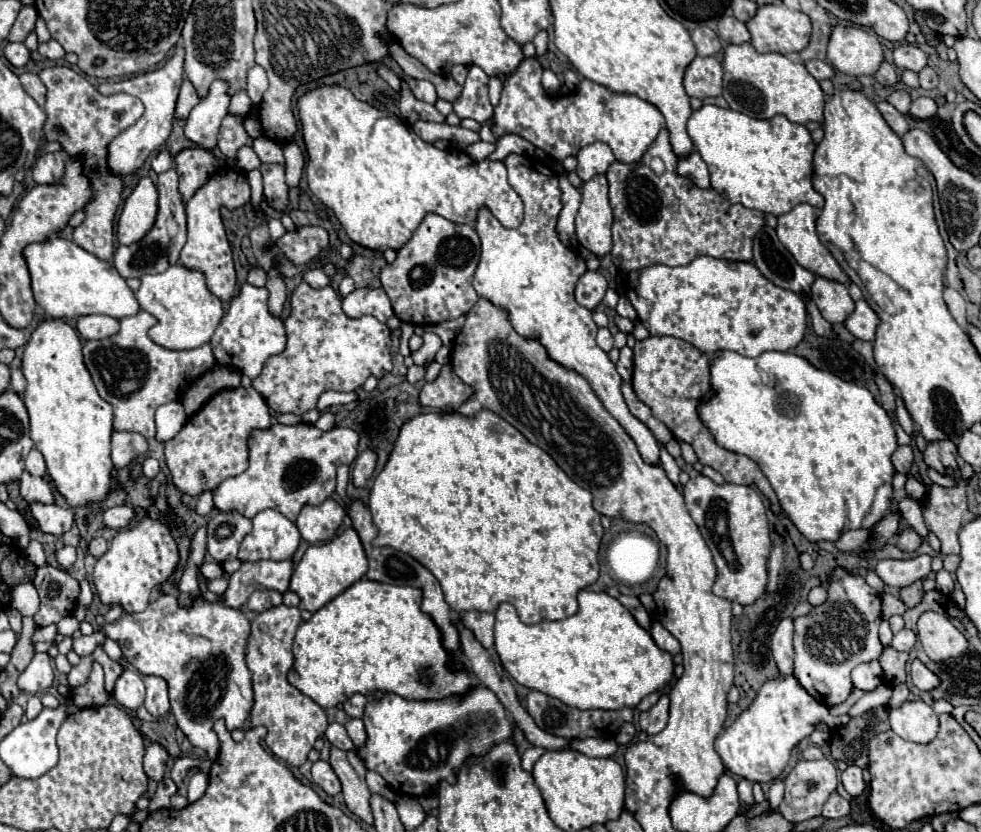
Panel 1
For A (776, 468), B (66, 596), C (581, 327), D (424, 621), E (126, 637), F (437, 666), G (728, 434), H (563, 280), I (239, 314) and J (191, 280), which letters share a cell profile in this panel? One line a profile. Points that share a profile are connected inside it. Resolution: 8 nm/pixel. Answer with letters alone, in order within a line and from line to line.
A G
B
C H
D F
E
I
J

